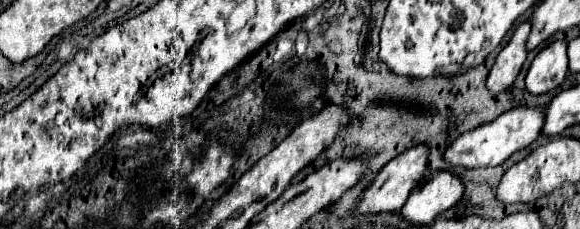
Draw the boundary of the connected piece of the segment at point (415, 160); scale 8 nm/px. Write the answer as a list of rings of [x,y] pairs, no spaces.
[[[419,143],[419,145],[413,145],[411,149],[403,151],[401,155],[397,155],[395,159],[391,159],[383,171],[377,175],[377,179],[367,187],[357,211],[359,213],[379,213],[379,211],[399,211],[409,193],[413,191],[413,187],[419,185],[419,181],[423,179],[425,171],[429,169],[429,145],[427,143]]]

